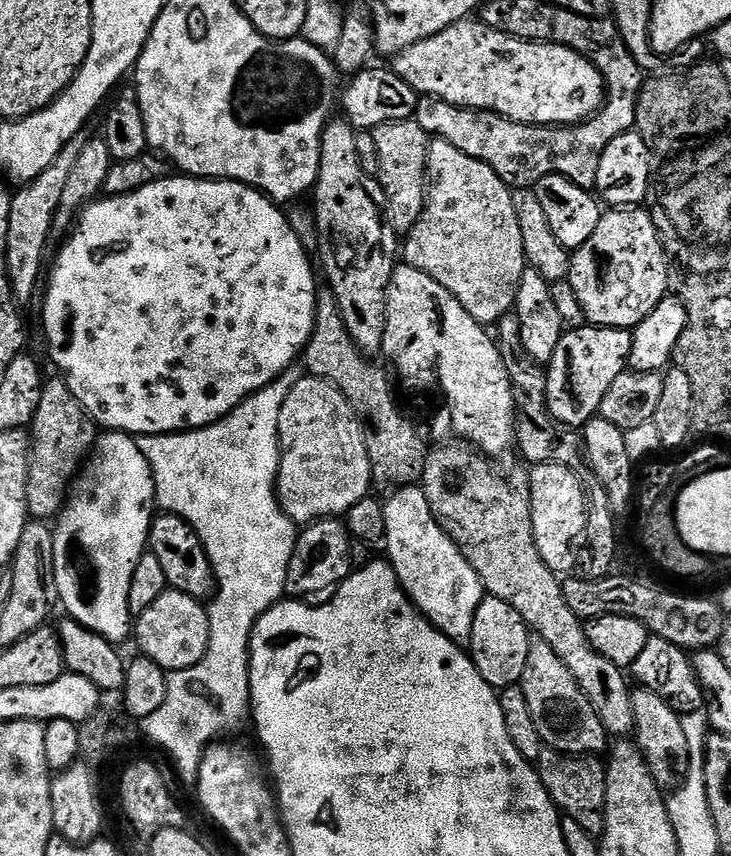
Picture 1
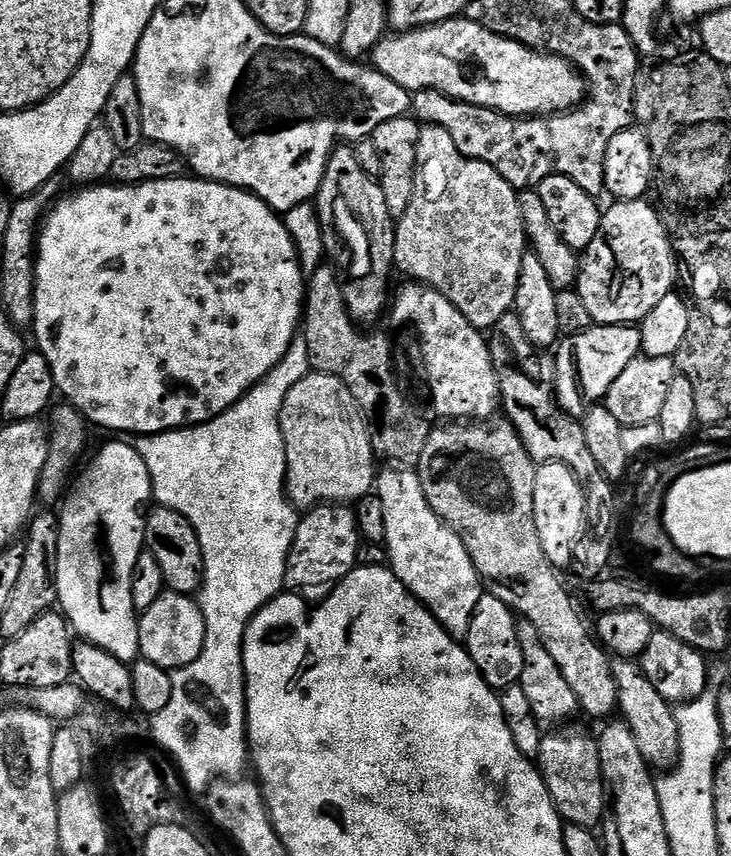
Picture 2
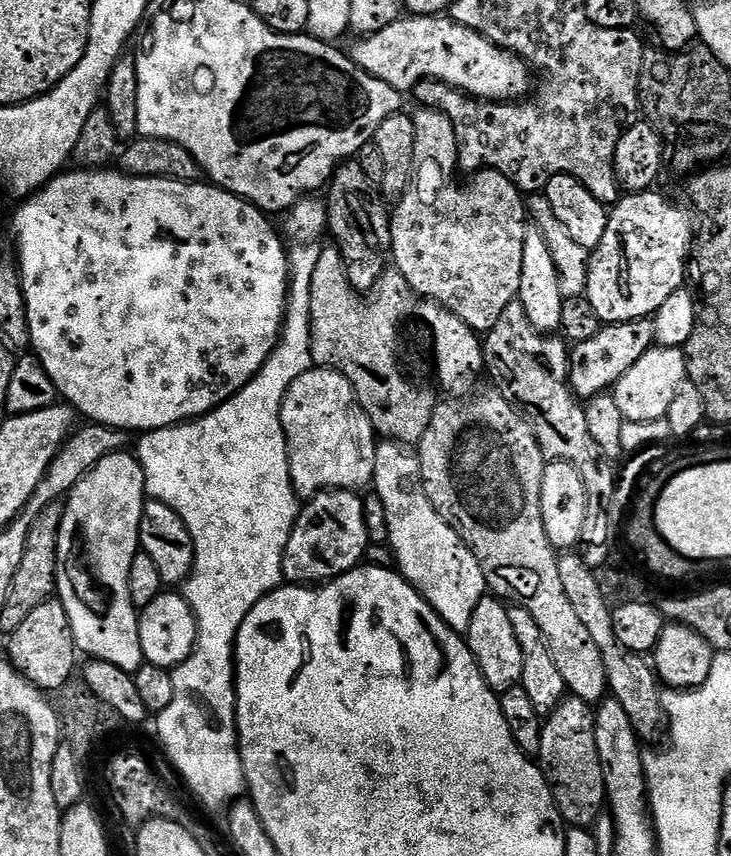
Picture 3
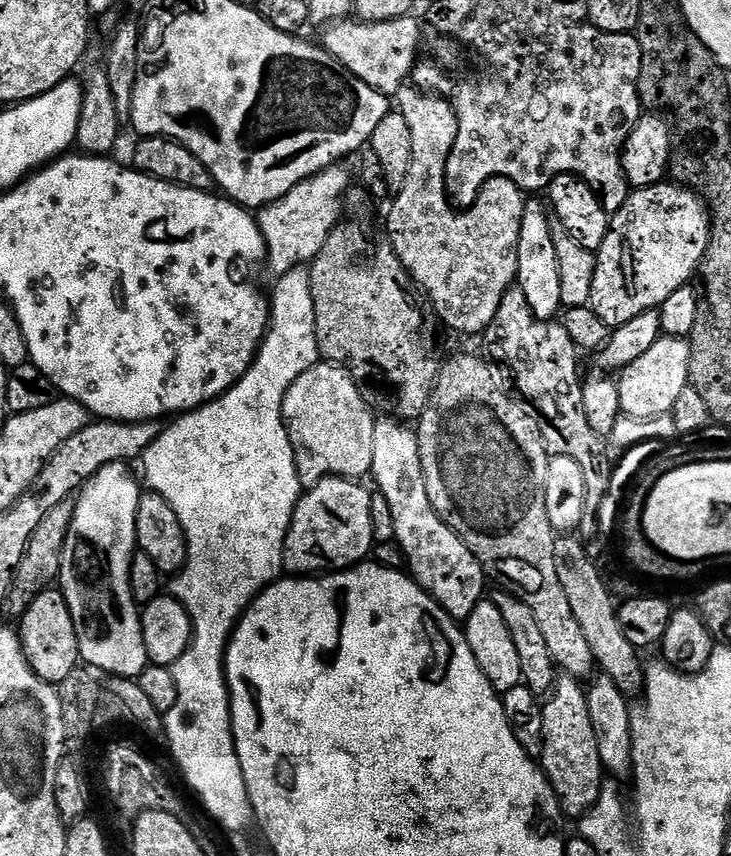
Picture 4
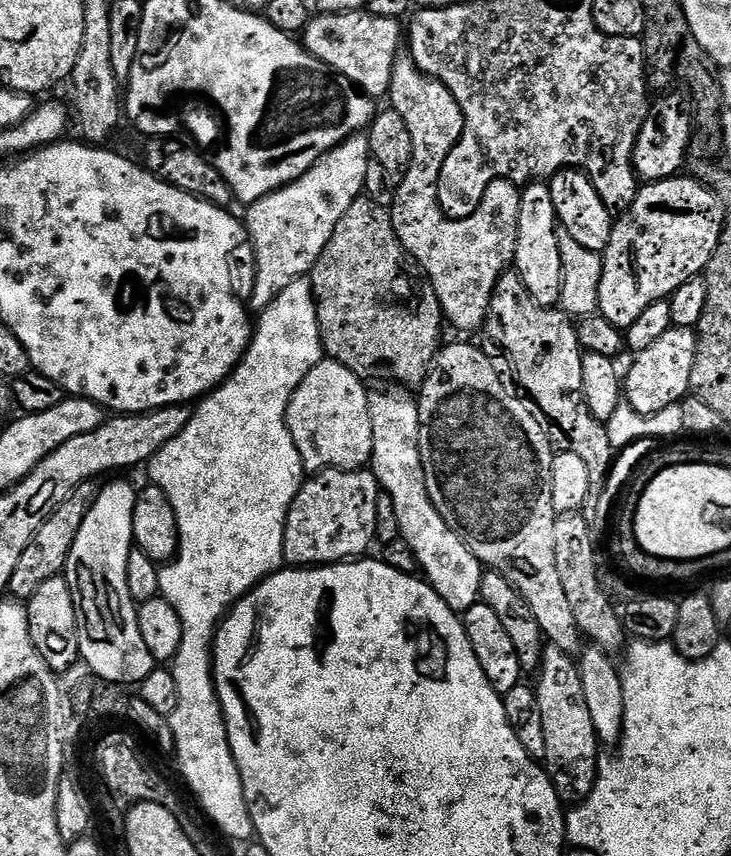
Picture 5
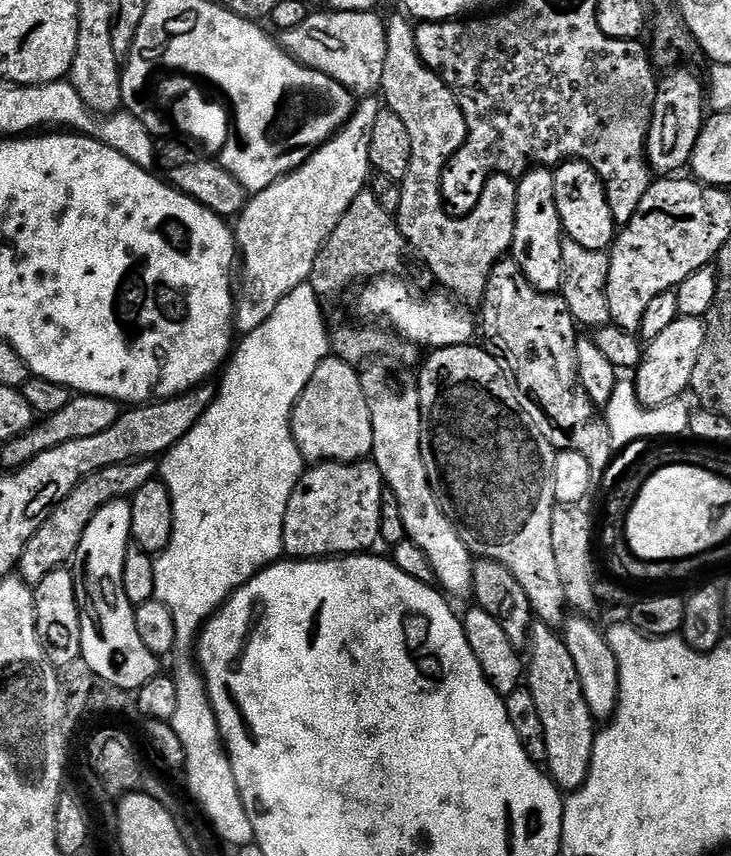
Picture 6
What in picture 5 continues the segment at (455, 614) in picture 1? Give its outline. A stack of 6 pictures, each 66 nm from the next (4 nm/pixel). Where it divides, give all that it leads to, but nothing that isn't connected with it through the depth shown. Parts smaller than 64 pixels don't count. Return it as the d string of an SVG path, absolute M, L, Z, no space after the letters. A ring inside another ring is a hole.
M388 386L385 392L373 391L368 398L370 414L372 415L372 458L370 470L376 475L376 481L380 483L383 492L390 494L394 502L394 511L398 513L398 526L400 527L400 539L406 541L410 550L414 550L414 558L418 558L420 572L428 585L450 606L453 612L462 614L470 610L470 606L480 603L480 583L485 574L478 558L458 538L454 530L434 510L434 502L430 502L430 494L426 490L426 478L422 470L422 454L420 453L420 405L417 397L412 396L407 387Z

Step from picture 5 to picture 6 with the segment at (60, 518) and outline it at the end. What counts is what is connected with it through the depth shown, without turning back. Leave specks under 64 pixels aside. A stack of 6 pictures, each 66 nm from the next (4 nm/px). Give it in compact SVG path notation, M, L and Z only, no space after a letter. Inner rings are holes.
M145 458L142 460L132 460L128 464L115 464L106 466L94 474L90 474L62 502L58 502L52 507L52 513L34 530L34 538L26 542L26 550L22 550L18 565L18 575L27 584L36 585L46 578L54 570L65 567L75 557L78 546L82 542L82 534L86 526L90 526L90 518L98 514L102 506L106 506L111 500L123 500L130 498L146 482L157 479L158 464L155 459Z

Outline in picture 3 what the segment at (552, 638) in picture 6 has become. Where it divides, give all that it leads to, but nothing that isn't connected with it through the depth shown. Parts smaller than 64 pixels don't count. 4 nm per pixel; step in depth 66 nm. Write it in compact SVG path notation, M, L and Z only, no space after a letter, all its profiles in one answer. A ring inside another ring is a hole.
M568 694L543 721L542 746L538 763L548 785L560 818L573 828L591 829L606 808L608 791L602 774L598 742L594 742L596 714L593 705Z

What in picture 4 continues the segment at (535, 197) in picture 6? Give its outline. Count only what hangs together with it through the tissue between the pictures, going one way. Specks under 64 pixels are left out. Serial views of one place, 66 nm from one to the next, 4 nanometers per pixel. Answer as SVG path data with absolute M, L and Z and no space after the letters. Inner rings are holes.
M529 199L522 210L522 230L518 234L516 247L516 284L522 290L522 294L526 294L526 302L530 302L530 310L534 310L539 320L555 321L562 312L562 281L558 278L558 254L554 251L554 238L550 238L550 212L545 201L541 200Z

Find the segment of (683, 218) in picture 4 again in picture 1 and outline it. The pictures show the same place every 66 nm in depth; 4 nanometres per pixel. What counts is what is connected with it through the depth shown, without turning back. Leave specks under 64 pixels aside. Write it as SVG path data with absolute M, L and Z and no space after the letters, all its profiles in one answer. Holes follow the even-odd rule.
M640 206L605 211L594 234L590 234L590 238L586 238L584 245L575 249L571 257L567 280L570 286L574 286L574 294L578 294L578 302L582 302L587 323L592 326L631 330L652 313L654 306L665 299L670 288L670 261L664 251L664 242L654 226L651 211Z

